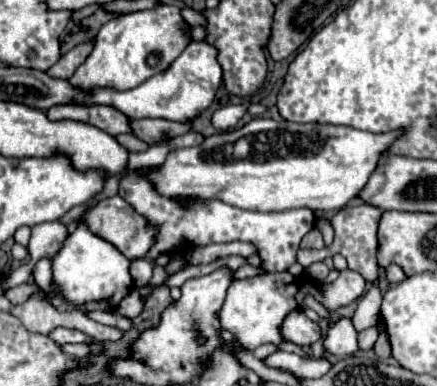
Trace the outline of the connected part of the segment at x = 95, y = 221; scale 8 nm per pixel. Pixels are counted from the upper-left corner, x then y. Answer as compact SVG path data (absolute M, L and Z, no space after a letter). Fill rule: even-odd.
M121 196L105 198L99 204L95 204L93 208L87 208L87 212L83 214L83 222L87 224L87 228L91 232L95 232L95 236L99 236L99 238L107 240L109 244L113 244L129 260L145 258L147 252L157 242L157 226L149 224L147 218L143 218L141 214L137 214ZM125 218L129 218L129 220L125 220Z

